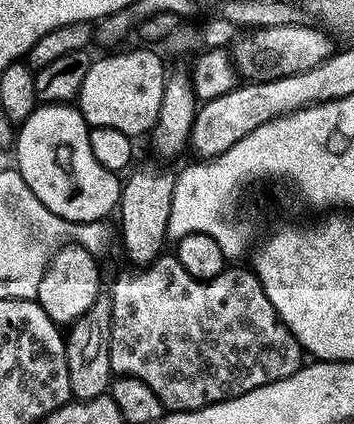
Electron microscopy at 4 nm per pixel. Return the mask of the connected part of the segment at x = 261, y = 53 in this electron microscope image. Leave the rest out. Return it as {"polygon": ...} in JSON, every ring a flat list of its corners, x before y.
{"polygon":[[302,22,268,24,255,28,250,34,240,35,234,41,233,61,238,75,244,81,276,80,289,74,313,70,313,66,321,66,321,62,325,62,325,58,329,58,335,51,337,44,317,28,310,28]]}

